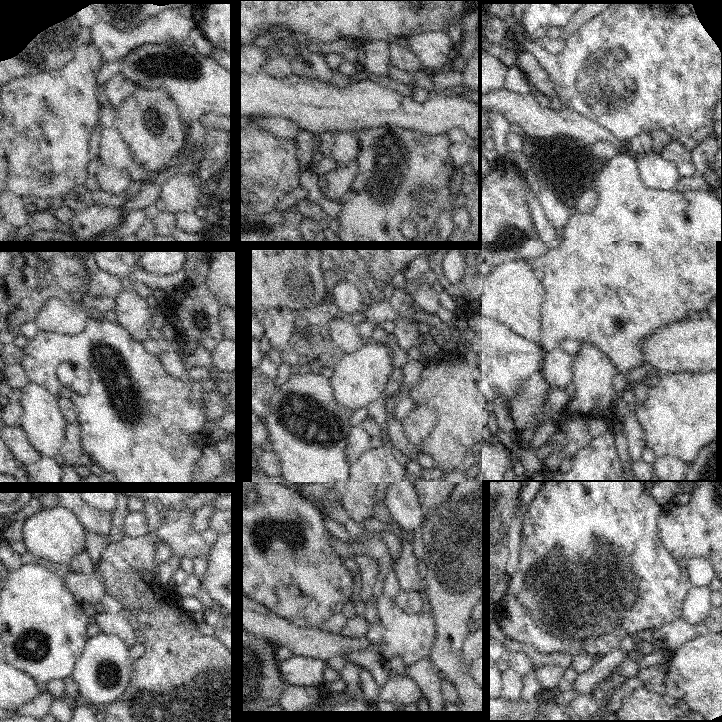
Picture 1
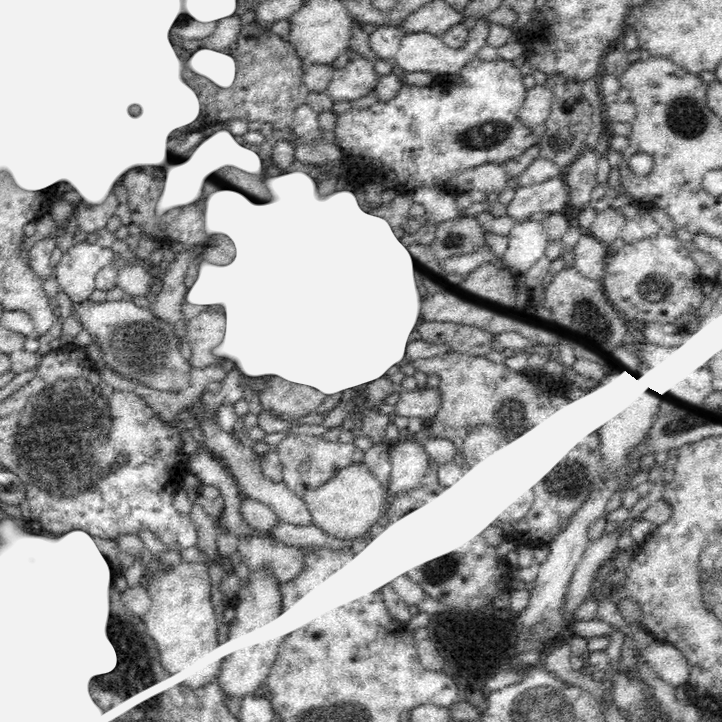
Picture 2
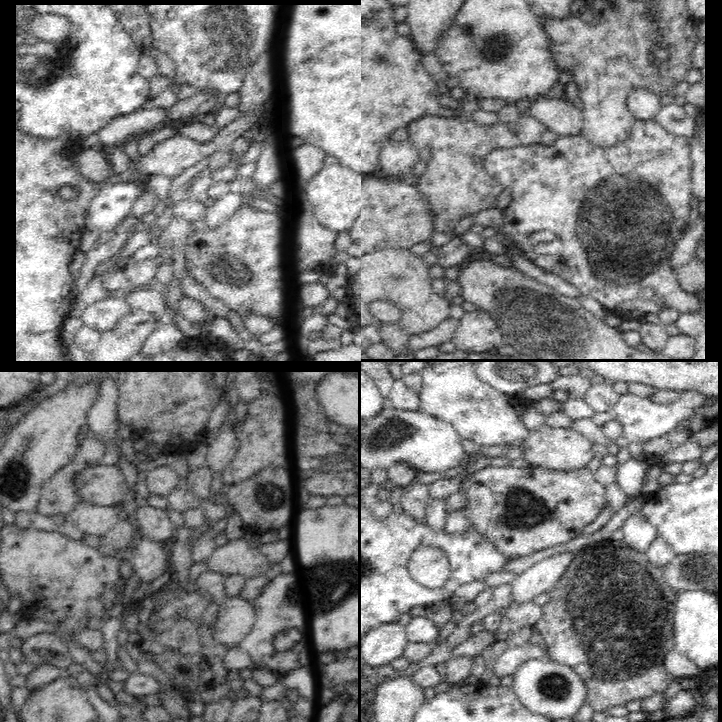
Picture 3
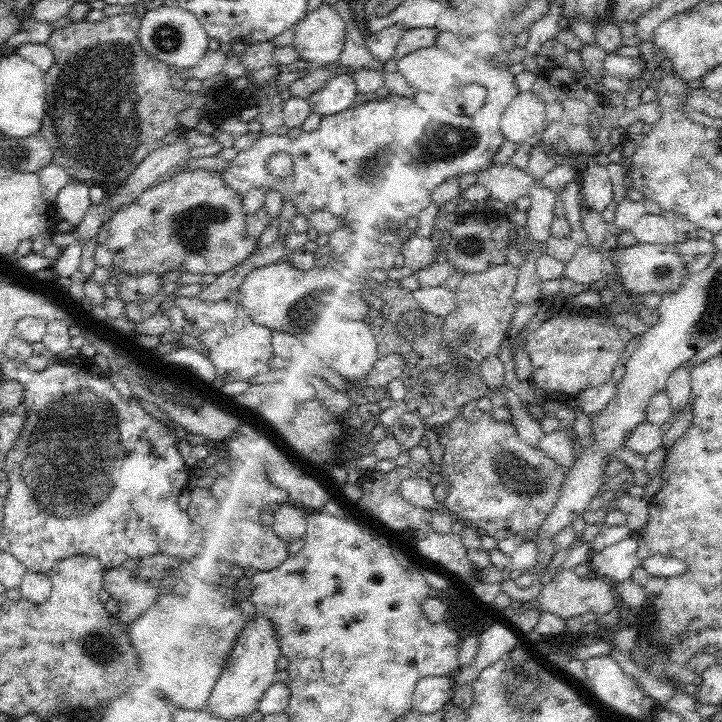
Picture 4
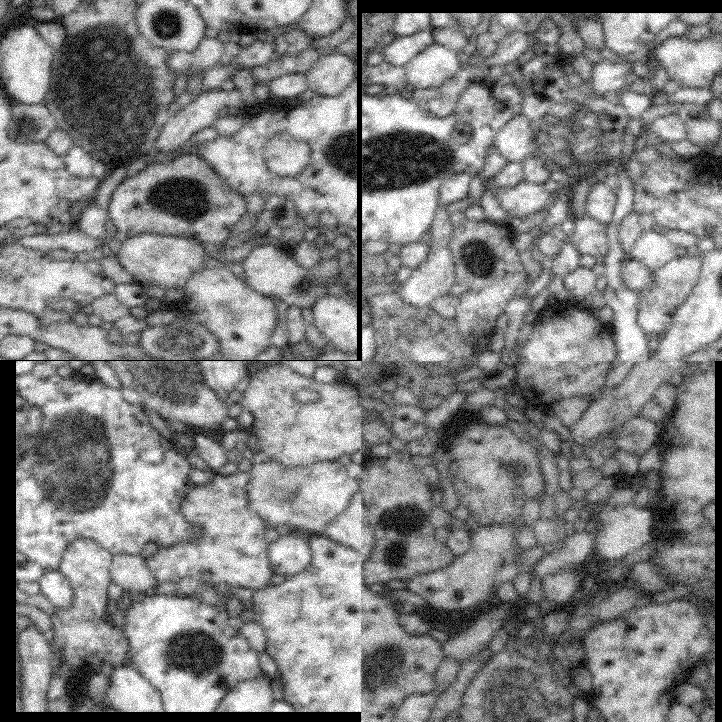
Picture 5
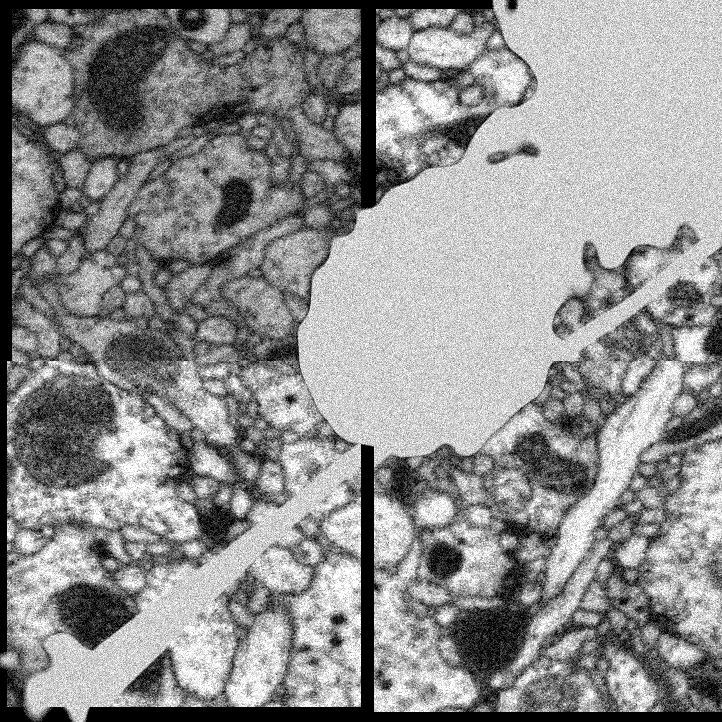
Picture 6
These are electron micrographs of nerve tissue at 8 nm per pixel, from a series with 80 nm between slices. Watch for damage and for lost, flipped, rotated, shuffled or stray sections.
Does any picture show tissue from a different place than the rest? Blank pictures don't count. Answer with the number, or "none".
none

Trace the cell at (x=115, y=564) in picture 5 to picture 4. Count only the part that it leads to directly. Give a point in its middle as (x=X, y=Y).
(x=135, y=597)

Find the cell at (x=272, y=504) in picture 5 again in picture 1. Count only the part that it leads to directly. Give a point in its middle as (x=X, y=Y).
(x=500, y=361)

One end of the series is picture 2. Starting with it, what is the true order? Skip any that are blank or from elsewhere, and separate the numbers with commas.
2, 6, 1, 4, 3, 5

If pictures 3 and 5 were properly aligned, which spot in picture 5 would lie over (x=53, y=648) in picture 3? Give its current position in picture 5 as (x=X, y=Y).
(x=697, y=121)

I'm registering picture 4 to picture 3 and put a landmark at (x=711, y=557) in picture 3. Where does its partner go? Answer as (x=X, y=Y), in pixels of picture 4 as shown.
(x=0, y=166)

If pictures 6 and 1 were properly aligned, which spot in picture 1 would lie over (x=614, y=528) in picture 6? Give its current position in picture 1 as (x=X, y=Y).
(x=418, y=80)

